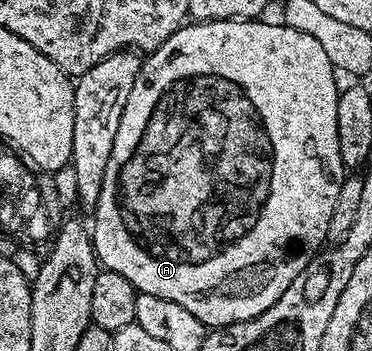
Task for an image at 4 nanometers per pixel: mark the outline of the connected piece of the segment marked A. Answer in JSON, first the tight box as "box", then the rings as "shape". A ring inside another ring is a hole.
{"box":[90,18,346,330],"shape":[[[253,18],[250,20],[188,22],[174,34],[170,34],[170,38],[166,38],[166,42],[162,42],[162,46],[147,53],[146,59],[140,65],[140,73],[134,78],[134,86],[130,89],[130,98],[126,98],[126,110],[122,114],[122,123],[118,125],[118,138],[114,138],[114,150],[110,150],[110,162],[106,162],[102,194],[94,209],[96,221],[90,224],[90,235],[96,251],[96,259],[107,271],[122,274],[122,278],[126,278],[126,282],[134,285],[137,293],[145,292],[146,294],[154,294],[158,298],[170,298],[170,302],[178,302],[178,306],[186,306],[186,310],[190,310],[190,314],[194,314],[194,318],[201,320],[204,327],[209,330],[224,328],[235,320],[258,318],[258,314],[270,310],[270,306],[274,306],[274,302],[278,302],[278,298],[282,298],[282,294],[286,294],[286,286],[290,286],[290,282],[294,282],[294,278],[298,278],[298,274],[302,274],[305,266],[310,263],[317,252],[321,251],[322,245],[328,240],[330,214],[334,214],[334,201],[338,199],[338,190],[346,175],[346,167],[338,148],[338,100],[340,96],[338,87],[336,88],[336,77],[338,76],[330,59],[326,56],[326,51],[323,50],[322,43],[308,33],[288,28],[283,22],[263,24],[262,21],[263,19]]]}

